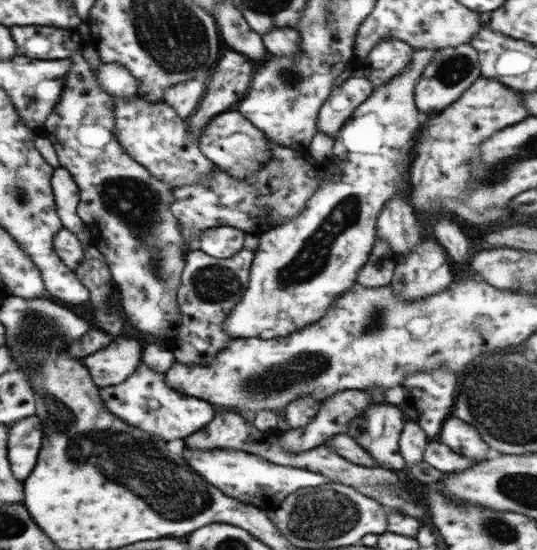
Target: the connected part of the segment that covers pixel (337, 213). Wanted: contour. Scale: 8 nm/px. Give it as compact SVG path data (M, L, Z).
M414 47L414 55L412 55L411 63L408 63L408 67L404 67L404 71L395 78L390 79L390 83L386 83L382 87L374 88L372 95L366 99L366 101L360 103L358 107L353 111L352 117L343 125L342 129L336 133L333 145L333 159L338 165L337 171L331 176L331 179L326 179L322 182L322 185L316 189L316 194L307 201L306 208L297 216L292 219L288 218L287 223L282 226L278 226L278 229L272 229L259 236L258 251L252 253L251 271L249 274L248 289L244 293L244 297L240 299L240 303L236 303L232 308L232 313L228 315L228 319L224 321L225 331L233 338L260 338L260 339L272 339L279 337L287 337L288 335L303 329L304 326L318 322L320 318L324 317L324 314L328 311L328 306L332 305L332 302L336 301L336 298L344 294L346 290L349 290L354 283L357 282L360 269L368 262L368 257L372 253L372 248L377 239L377 219L380 213L383 211L384 205L395 197L396 192L404 190L406 183L404 183L404 174L406 170L411 169L412 165L412 138L420 126L420 120L422 120L422 113L418 111L415 102L415 87L418 83L418 79L422 75L424 68L428 65L428 62L432 61L434 52L438 49L416 49Z

